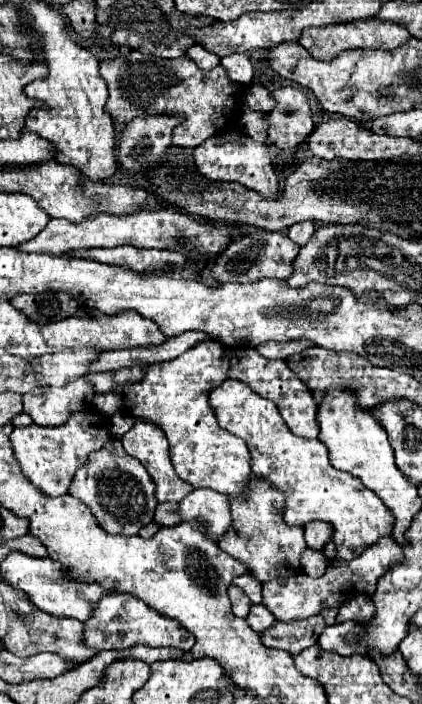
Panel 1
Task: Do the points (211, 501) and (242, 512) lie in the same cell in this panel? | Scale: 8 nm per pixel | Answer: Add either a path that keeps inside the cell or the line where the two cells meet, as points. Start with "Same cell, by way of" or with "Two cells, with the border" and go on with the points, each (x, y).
Two cells, with the border (218, 544), (221, 542), (221, 539), (224, 539), (224, 536), (230, 531), (230, 528), (233, 524), (230, 498)

